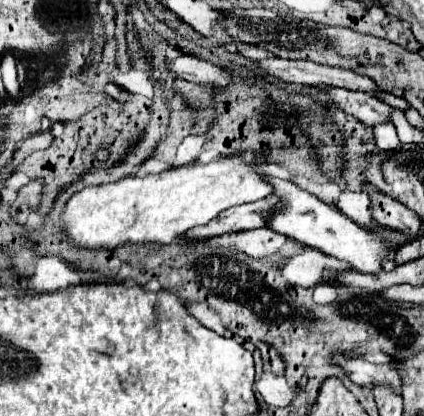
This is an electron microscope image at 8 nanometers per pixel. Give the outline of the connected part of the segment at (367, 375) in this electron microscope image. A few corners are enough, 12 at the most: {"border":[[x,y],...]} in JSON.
{"border":[[339,355],[343,373],[361,387],[385,383],[401,391],[391,363],[375,365]]}

